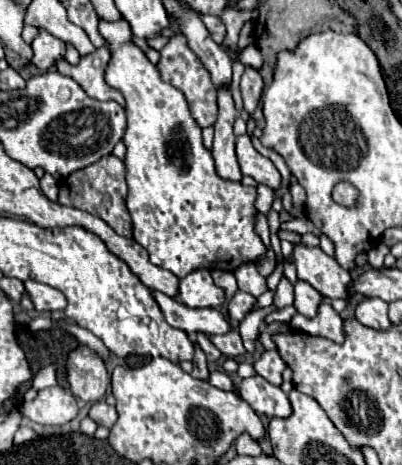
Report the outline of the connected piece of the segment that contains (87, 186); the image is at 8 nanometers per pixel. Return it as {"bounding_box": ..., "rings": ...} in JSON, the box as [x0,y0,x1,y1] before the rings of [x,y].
{"bounding_box":[59,154,133,238],"rings":[[[109,154],[107,158],[101,158],[99,162],[83,168],[83,170],[77,170],[69,178],[65,178],[61,182],[61,188],[59,188],[59,204],[73,206],[73,208],[85,210],[89,214],[95,214],[101,220],[105,220],[117,234],[121,234],[125,238],[131,238],[133,224],[131,224],[129,210],[125,206],[125,198],[127,198],[125,172],[127,170],[125,170],[123,160],[119,160],[113,154]]]}

